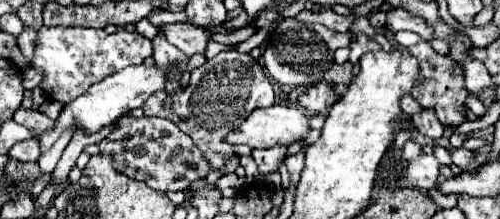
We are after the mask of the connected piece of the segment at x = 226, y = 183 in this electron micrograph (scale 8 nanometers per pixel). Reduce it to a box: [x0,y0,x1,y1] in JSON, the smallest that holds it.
[216,173,242,197]

